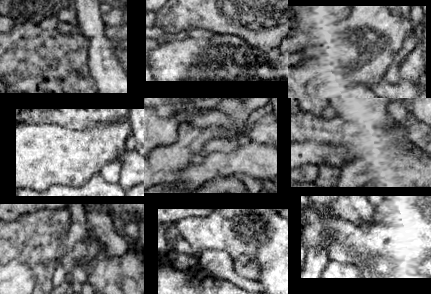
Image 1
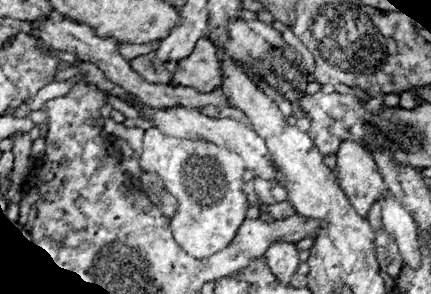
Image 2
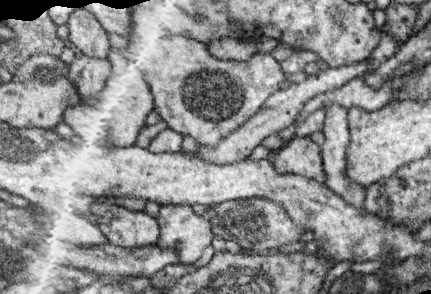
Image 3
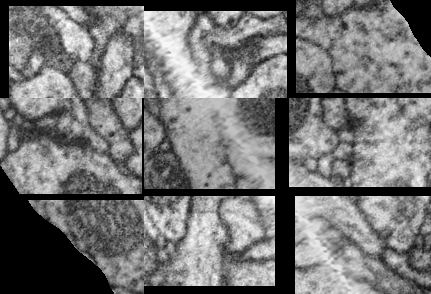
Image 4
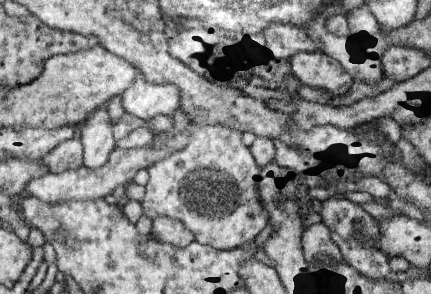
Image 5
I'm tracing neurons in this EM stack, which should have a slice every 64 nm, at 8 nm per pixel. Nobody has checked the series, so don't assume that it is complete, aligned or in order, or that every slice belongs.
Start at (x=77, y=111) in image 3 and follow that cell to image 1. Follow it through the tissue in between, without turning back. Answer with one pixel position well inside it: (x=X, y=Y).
(x=353, y=207)

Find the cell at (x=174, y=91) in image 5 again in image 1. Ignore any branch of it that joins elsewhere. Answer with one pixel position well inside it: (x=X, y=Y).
(x=150, y=131)

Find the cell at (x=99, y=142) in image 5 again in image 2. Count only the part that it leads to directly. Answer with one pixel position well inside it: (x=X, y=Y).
(x=192, y=27)

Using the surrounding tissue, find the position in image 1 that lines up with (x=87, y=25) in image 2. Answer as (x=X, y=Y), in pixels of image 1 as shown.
(x=64, y=176)

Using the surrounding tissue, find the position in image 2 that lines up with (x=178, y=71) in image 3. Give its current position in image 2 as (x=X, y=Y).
(x=204, y=220)

